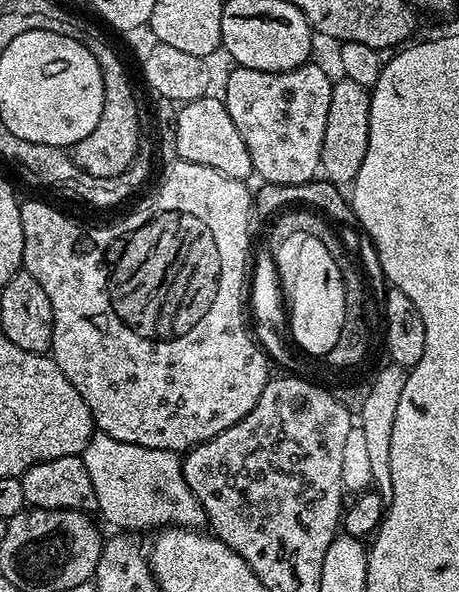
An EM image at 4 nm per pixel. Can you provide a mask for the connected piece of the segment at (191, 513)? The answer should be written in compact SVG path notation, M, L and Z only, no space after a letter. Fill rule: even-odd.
M96 430L92 433L86 451L81 456L92 480L97 511L115 525L114 528L125 531L136 531L135 529L147 527L199 529L204 524L201 503L195 498L193 491L189 490L189 485L185 482L182 460L174 450L123 443Z

